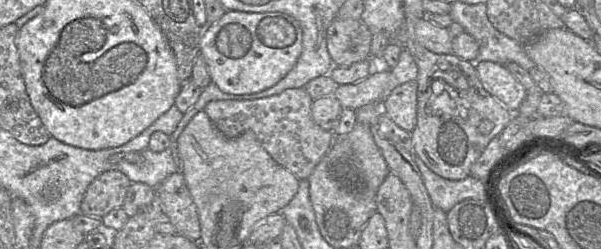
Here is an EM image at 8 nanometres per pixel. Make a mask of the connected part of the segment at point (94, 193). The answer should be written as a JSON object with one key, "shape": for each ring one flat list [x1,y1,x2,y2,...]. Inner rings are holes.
{"shape":[[110,170,100,174,87,187,80,213,102,218,114,208,120,208,132,182,120,171]]}

